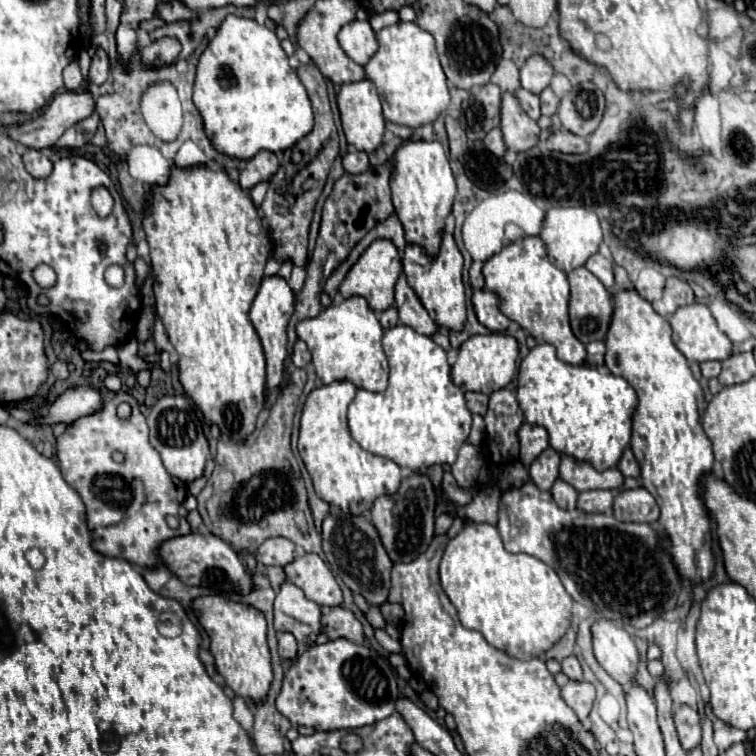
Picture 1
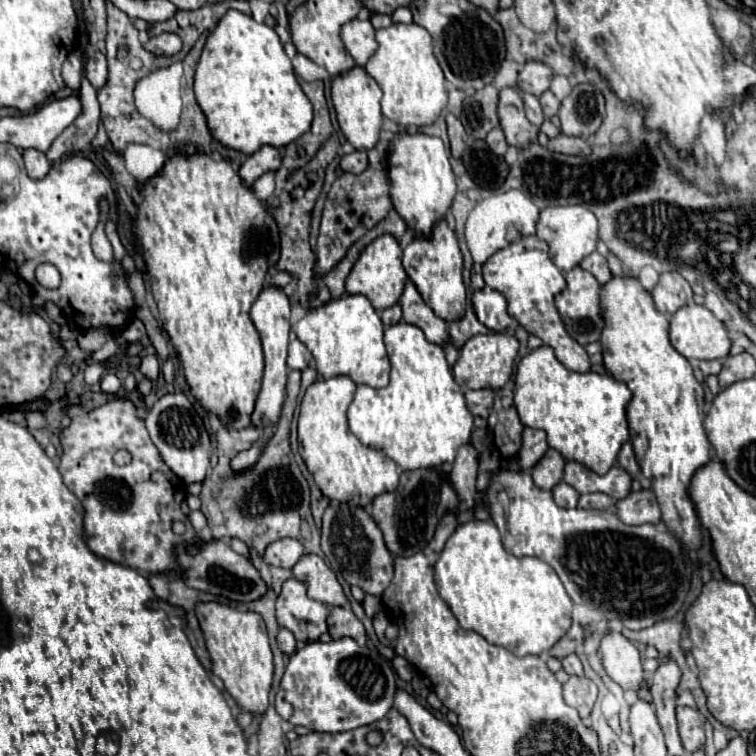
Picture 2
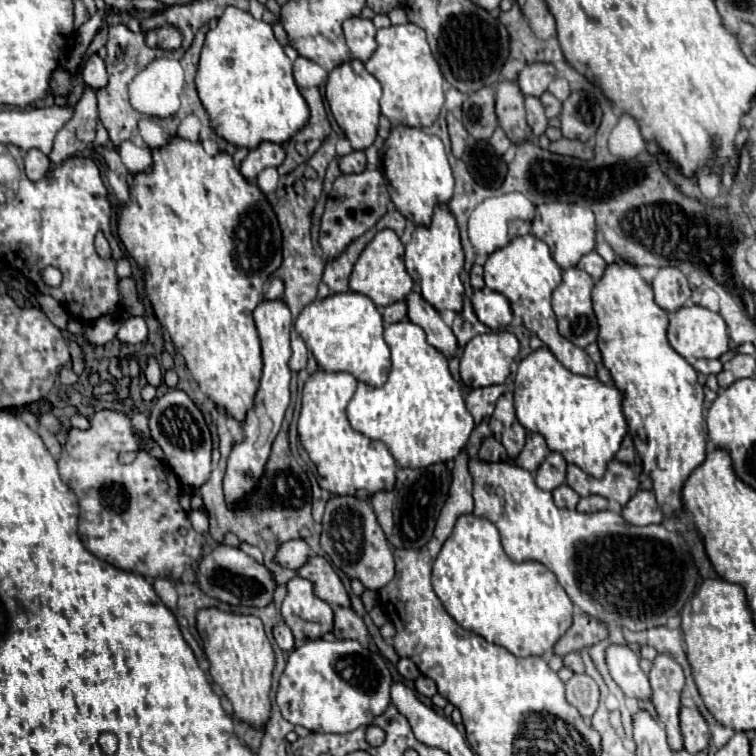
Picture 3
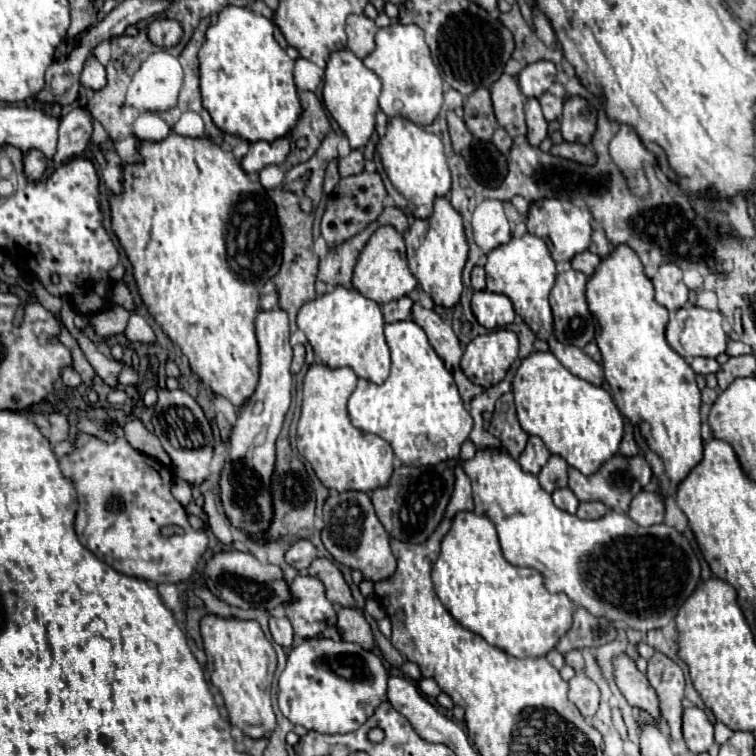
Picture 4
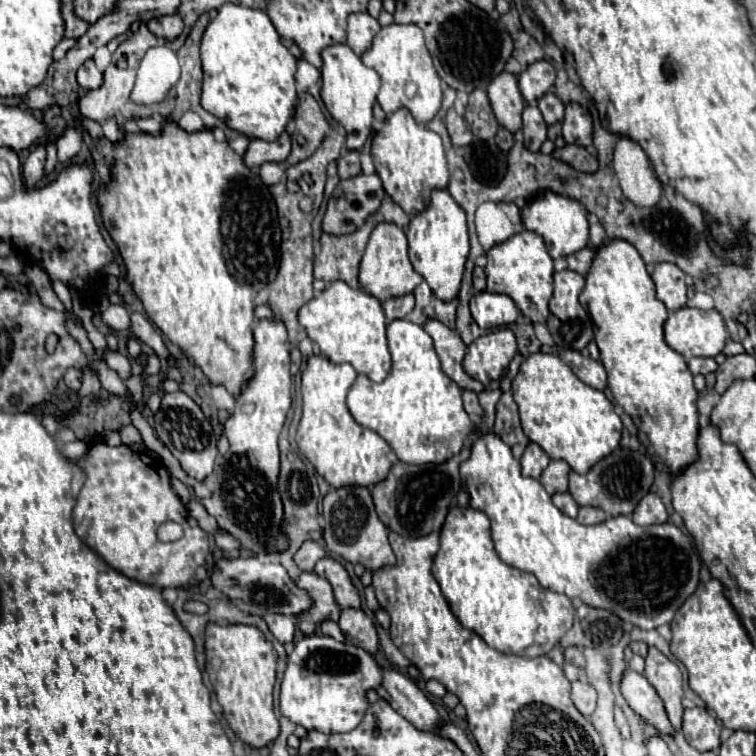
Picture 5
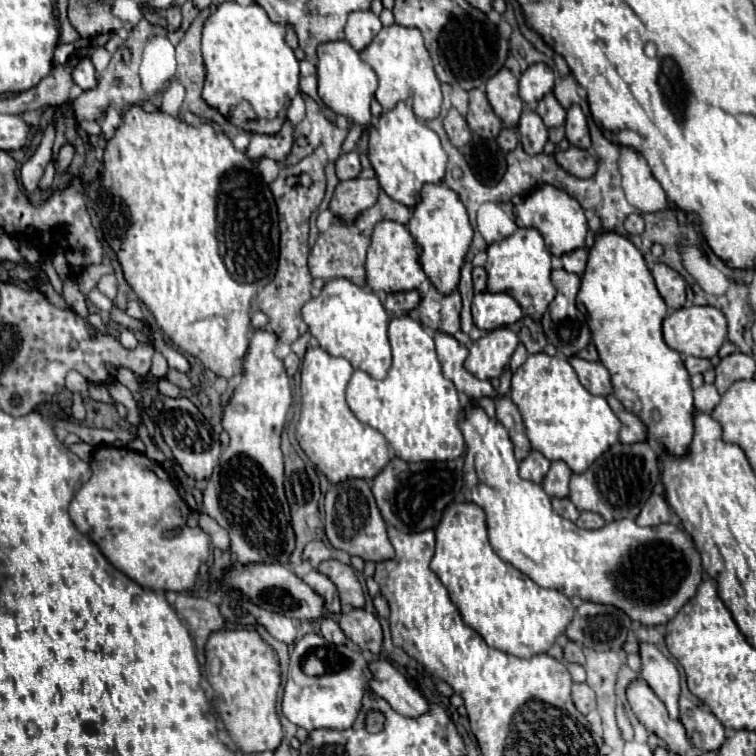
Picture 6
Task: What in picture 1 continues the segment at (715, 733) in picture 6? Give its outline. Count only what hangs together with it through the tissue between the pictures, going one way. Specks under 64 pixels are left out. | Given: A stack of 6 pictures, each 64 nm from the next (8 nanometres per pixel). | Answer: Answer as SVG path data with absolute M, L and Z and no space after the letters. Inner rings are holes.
M674 704L674 722L678 728L680 744L684 750L692 750L702 740L702 724L698 710L686 704Z

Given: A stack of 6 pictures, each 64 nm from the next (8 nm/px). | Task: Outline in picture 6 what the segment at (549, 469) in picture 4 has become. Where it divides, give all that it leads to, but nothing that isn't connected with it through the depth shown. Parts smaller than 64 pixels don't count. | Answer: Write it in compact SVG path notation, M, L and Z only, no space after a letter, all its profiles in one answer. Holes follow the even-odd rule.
M552 462L542 488L550 498L568 498L568 482L570 482L572 470L564 462Z

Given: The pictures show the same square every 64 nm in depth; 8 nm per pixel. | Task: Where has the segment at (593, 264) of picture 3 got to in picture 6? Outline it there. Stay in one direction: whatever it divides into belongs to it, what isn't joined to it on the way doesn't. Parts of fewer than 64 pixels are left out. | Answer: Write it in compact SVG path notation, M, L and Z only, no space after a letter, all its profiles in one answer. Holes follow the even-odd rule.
M578 248L578 250L566 252L564 256L560 256L564 270L566 270L566 272L572 272L572 274L582 274L582 272L584 272L586 258L588 258L586 248Z

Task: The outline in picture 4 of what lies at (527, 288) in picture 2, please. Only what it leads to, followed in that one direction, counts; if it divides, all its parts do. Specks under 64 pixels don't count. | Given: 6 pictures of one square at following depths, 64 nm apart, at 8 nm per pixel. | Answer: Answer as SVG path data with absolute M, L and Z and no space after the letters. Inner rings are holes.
M528 232L520 238L512 238L508 244L502 244L488 254L488 262L484 268L486 268L486 290L508 296L514 304L516 314L522 316L524 322L534 332L540 326L552 332L552 310L548 304L548 296L556 278L556 262L552 260L546 242L542 238L532 236ZM550 334L550 352L578 378L582 380L588 380L590 384L596 384L596 386L602 386L604 382L604 372L600 368L598 362L594 362L590 356L586 356L580 348L576 346L566 346L566 344L560 344L552 334Z

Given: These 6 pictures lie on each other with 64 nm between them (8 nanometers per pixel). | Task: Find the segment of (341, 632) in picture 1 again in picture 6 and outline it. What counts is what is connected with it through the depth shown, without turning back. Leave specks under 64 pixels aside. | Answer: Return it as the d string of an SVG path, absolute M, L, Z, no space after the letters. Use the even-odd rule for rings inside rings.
M350 608L348 612L342 612L340 628L344 634L362 648L362 652L368 652L372 656L378 656L382 650L382 626L376 614L368 614L364 608Z

